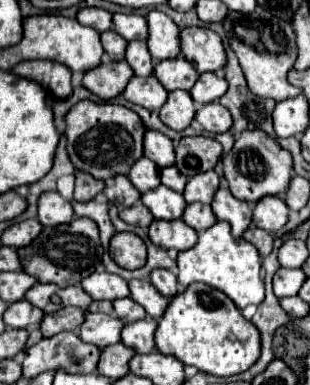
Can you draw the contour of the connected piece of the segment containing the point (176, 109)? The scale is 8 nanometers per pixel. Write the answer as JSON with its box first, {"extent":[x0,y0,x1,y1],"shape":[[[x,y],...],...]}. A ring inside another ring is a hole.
{"extent":[159,89,197,131],"shape":[[[177,89],[177,91],[169,93],[165,105],[159,109],[159,119],[167,127],[171,127],[175,131],[183,131],[193,121],[195,111],[197,111],[197,107],[195,107],[191,95]]]}

